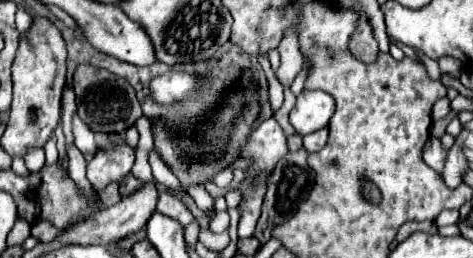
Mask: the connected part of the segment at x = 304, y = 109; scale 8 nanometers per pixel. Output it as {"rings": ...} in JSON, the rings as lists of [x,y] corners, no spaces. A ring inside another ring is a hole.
{"rings":[[[302,90],[296,96],[296,104],[290,110],[290,124],[300,136],[316,132],[328,126],[334,114],[334,98],[322,90]]]}

